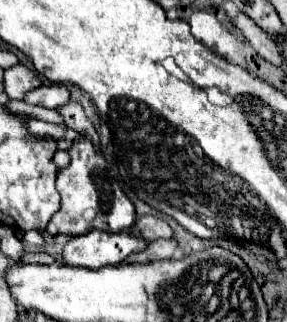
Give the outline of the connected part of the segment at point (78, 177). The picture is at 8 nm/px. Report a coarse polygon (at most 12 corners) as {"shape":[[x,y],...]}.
{"shape":[[91,140],[59,170],[47,232],[129,230],[135,206]]}

